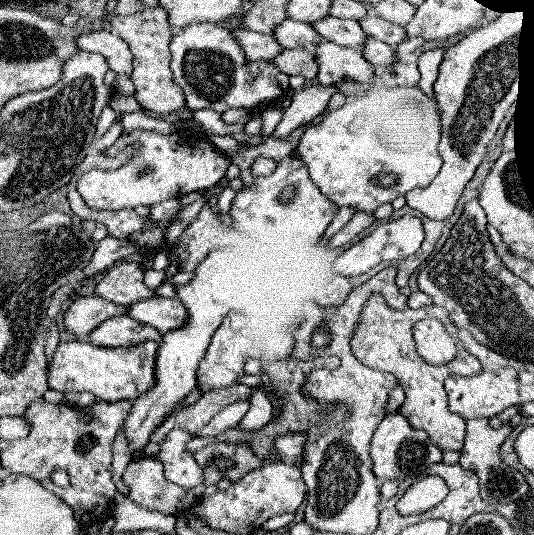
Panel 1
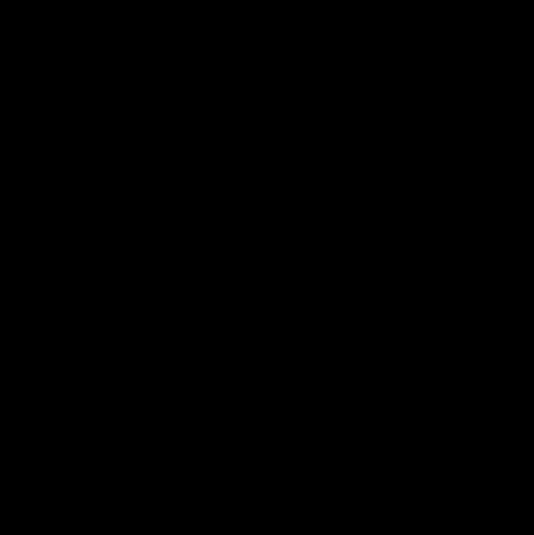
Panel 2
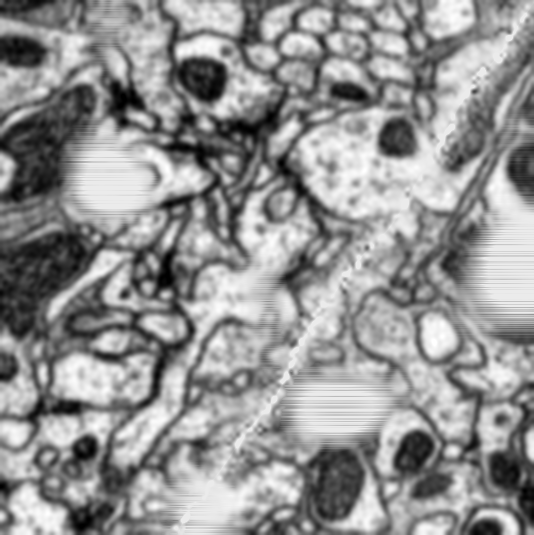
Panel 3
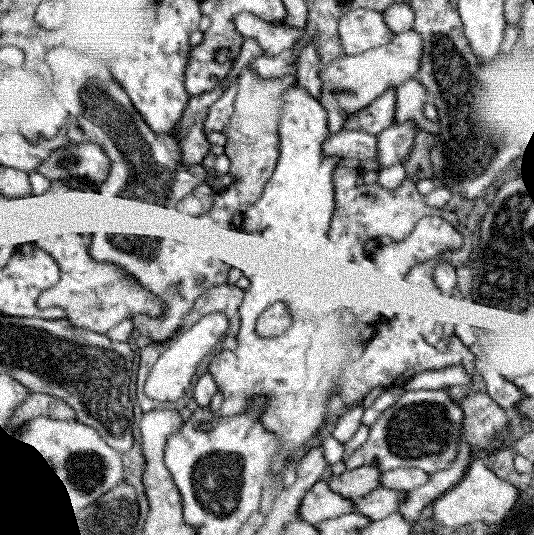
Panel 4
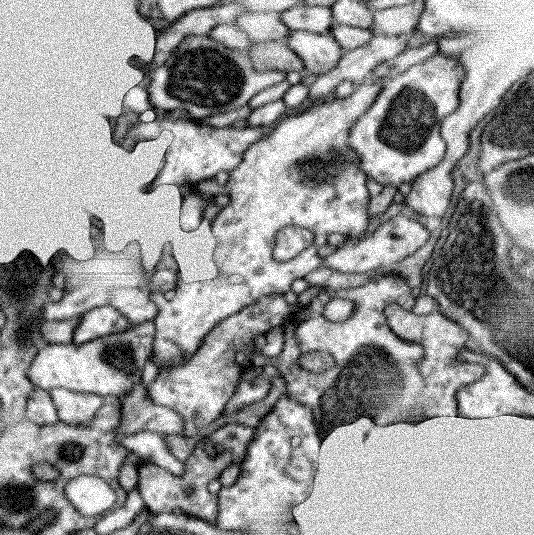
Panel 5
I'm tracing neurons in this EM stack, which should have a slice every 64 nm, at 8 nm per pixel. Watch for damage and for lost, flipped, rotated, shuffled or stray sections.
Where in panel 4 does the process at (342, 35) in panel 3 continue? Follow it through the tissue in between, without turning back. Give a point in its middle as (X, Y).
(334, 531)

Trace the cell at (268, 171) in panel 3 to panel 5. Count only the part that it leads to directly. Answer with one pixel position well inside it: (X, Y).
(195, 151)

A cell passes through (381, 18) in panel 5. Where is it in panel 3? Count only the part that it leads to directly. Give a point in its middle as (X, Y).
(388, 18)

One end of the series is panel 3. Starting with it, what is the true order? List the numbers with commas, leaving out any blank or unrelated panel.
3, 1, 4, 5

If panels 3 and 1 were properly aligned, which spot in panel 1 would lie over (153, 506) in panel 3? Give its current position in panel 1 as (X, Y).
(157, 497)

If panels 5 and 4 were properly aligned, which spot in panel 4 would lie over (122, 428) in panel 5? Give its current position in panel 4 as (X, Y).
(315, 37)

